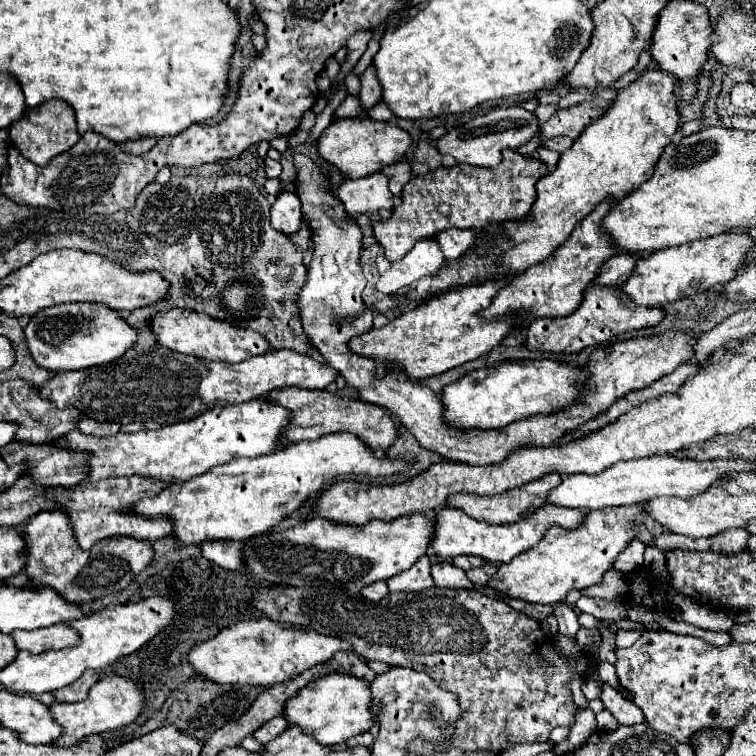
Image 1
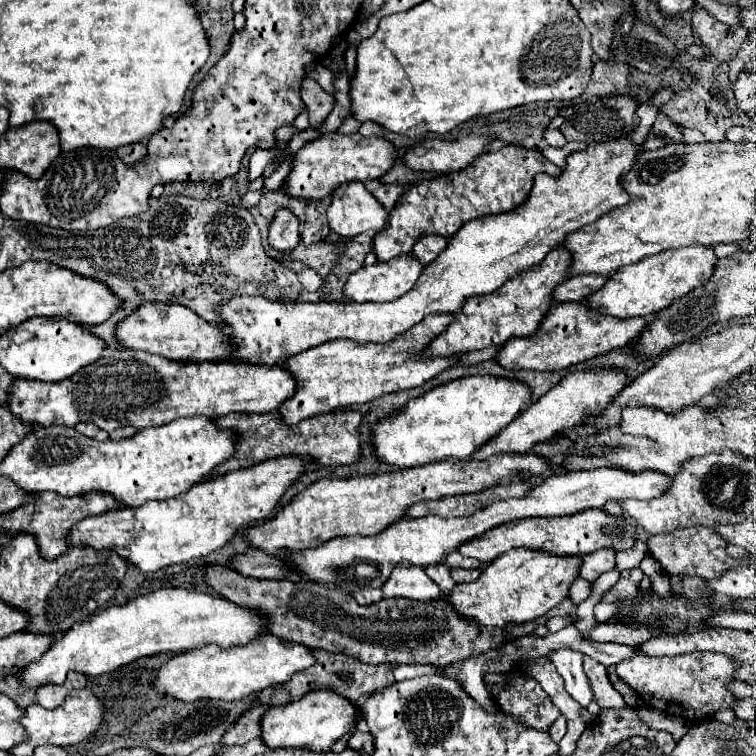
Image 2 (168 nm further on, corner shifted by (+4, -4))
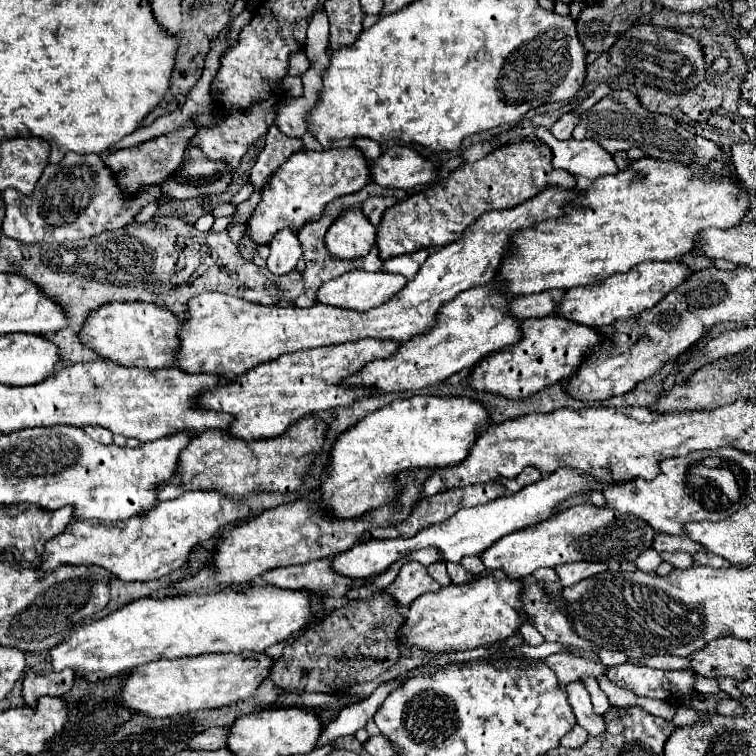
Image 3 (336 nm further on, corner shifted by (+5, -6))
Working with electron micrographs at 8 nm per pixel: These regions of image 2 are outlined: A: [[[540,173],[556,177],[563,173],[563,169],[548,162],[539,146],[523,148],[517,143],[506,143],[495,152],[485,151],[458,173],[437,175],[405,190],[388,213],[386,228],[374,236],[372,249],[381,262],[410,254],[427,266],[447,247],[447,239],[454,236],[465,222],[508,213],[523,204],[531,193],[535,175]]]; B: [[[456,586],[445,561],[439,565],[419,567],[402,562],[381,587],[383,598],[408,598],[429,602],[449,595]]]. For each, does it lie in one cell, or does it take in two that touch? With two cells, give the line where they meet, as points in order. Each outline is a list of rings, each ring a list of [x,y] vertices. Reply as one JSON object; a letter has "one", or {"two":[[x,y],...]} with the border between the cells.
{"A":{"two":[[446,239],[442,235],[423,235],[412,246],[410,253]]},"B":{"two":[[424,567],[426,575],[443,595]]}}

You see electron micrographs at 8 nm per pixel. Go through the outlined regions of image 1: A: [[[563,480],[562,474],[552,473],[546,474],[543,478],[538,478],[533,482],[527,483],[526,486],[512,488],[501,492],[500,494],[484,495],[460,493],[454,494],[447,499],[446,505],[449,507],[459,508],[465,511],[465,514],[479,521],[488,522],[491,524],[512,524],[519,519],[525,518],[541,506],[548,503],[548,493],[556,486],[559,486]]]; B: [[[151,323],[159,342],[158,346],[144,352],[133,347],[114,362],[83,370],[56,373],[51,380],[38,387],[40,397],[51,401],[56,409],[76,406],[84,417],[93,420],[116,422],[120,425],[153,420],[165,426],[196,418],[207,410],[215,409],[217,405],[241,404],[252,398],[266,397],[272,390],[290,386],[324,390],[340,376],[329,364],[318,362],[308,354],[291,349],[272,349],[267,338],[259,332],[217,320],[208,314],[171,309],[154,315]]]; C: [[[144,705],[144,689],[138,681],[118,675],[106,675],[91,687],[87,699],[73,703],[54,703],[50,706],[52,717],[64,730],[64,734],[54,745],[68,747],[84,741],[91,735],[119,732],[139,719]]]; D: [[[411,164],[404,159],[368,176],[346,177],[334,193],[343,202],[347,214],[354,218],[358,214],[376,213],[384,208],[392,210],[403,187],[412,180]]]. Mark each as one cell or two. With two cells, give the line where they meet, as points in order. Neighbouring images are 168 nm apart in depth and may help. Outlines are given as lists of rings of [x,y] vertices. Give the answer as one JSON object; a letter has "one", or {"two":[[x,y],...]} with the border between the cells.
{"A":"one","B":{"two":[[159,344],[179,353],[231,363],[237,363],[252,355],[266,353],[271,348]]},"C":"one","D":{"two":[[382,171],[387,179],[388,189],[397,197]]}}

